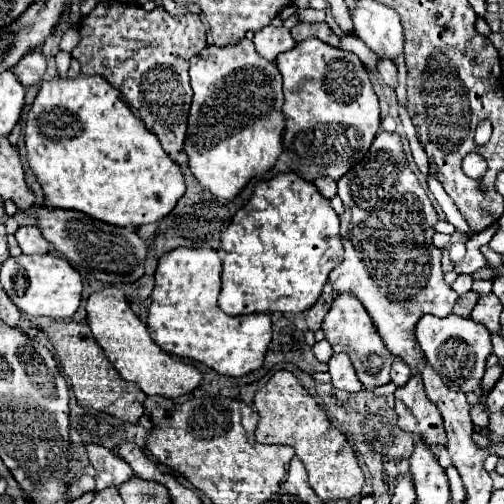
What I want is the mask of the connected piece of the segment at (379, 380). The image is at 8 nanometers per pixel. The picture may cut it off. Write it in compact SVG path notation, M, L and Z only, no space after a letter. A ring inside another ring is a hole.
M352 292L336 294L332 308L322 322L322 330L324 330L324 338L332 344L334 354L344 352L350 356L352 366L356 370L356 376L364 384L364 388L372 390L376 386L384 386L390 382L390 368L392 368L394 356L390 354L390 350L382 342L374 322L370 320L370 314L366 312L362 302Z

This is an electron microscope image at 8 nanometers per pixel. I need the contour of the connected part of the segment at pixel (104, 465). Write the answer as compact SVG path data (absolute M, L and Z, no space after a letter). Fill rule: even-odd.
M88 444L86 452L90 458L90 464L96 470L94 478L96 478L98 490L110 488L110 486L120 486L134 476L132 468L126 462L122 462L116 454L112 454L110 450L96 446L96 444Z

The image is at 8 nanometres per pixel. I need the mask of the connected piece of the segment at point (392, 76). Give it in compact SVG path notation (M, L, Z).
M380 58L378 72L380 72L380 76L384 78L384 82L390 88L396 88L396 84L398 84L398 80L396 80L396 66L394 66L394 62L390 58Z

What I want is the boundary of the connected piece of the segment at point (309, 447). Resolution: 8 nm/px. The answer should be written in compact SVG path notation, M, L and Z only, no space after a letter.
M276 372L264 388L254 396L254 406L260 414L256 428L256 442L260 444L288 444L296 450L296 456L304 462L310 478L310 486L322 502L350 500L360 494L364 486L364 472L358 466L356 454L350 448L346 436L332 426L318 402L300 386L292 372Z

